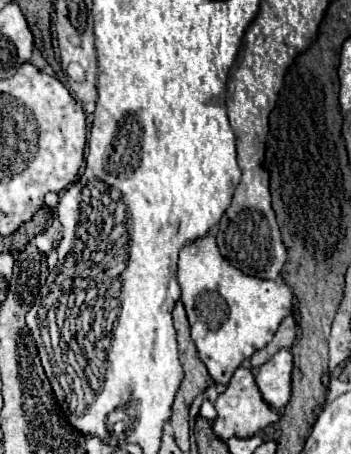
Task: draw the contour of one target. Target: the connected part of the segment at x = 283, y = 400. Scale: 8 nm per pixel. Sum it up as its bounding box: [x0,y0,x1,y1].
[256,349,292,411]

